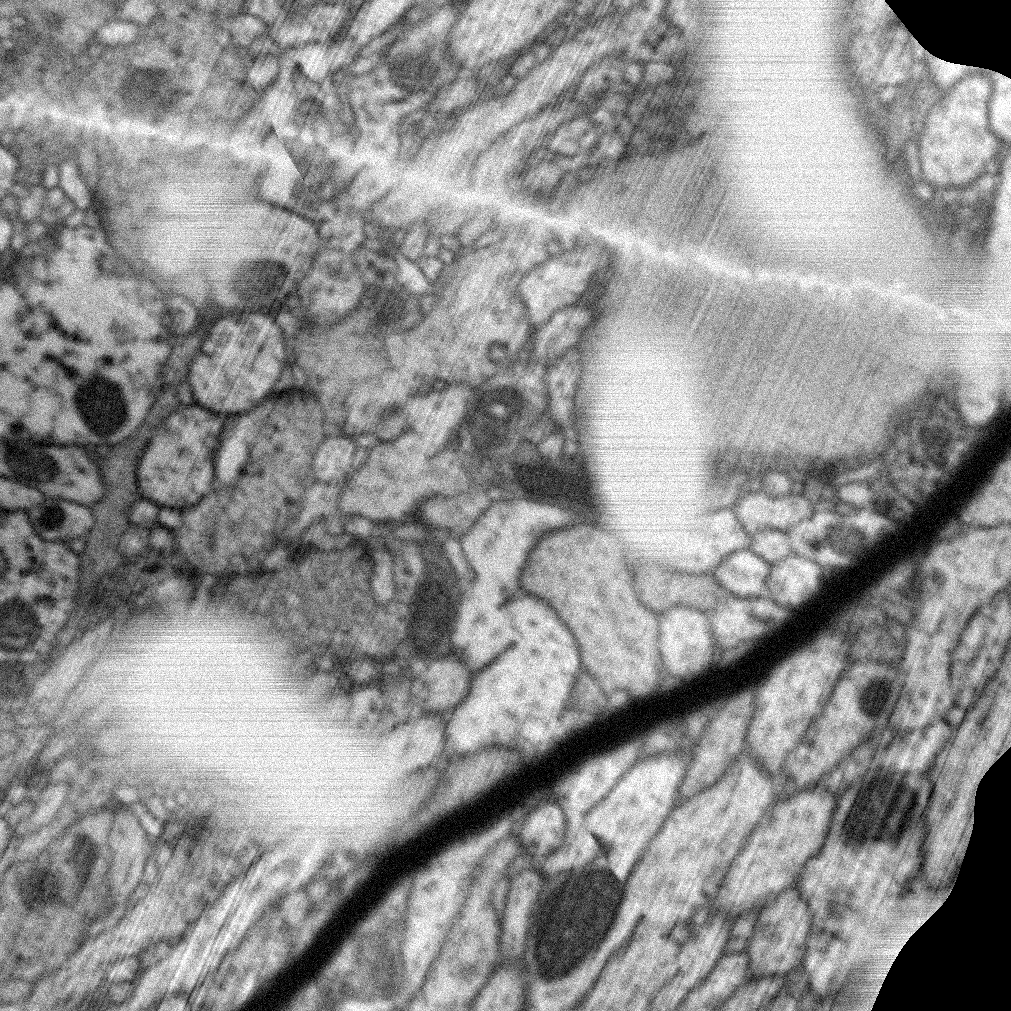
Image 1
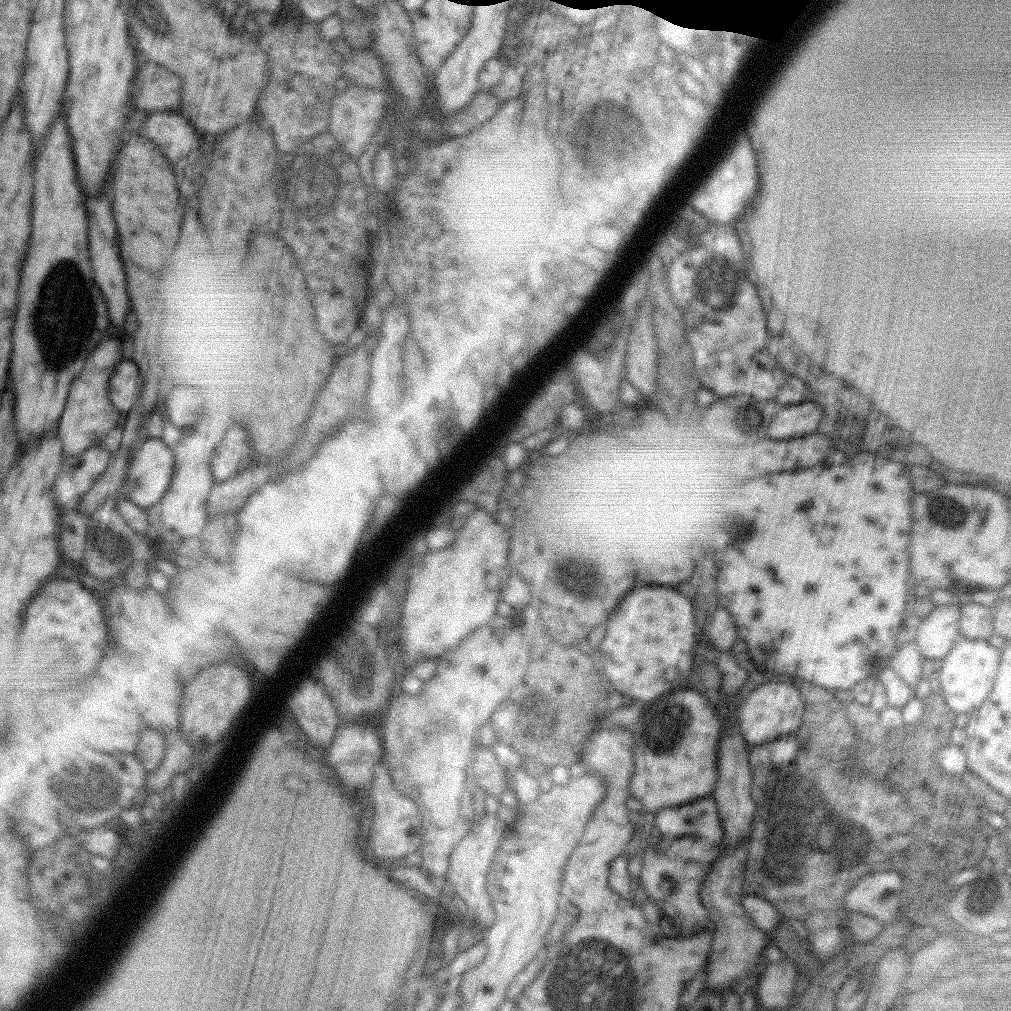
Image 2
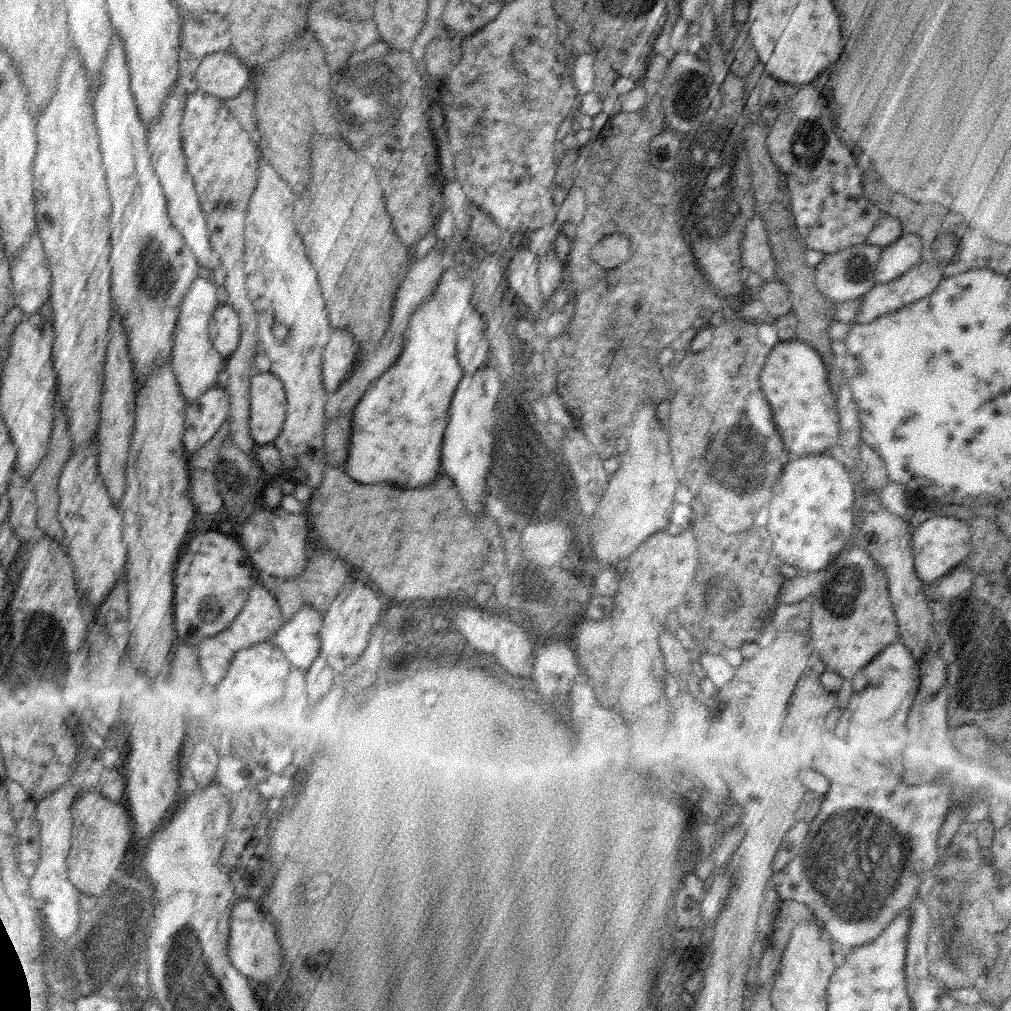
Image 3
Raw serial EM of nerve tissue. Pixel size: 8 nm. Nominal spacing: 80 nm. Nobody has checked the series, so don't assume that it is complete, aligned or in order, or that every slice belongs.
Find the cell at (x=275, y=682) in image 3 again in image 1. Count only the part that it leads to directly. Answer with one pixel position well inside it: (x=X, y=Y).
(x=799, y=582)

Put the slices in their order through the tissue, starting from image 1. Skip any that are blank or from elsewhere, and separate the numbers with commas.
1, 2, 3

